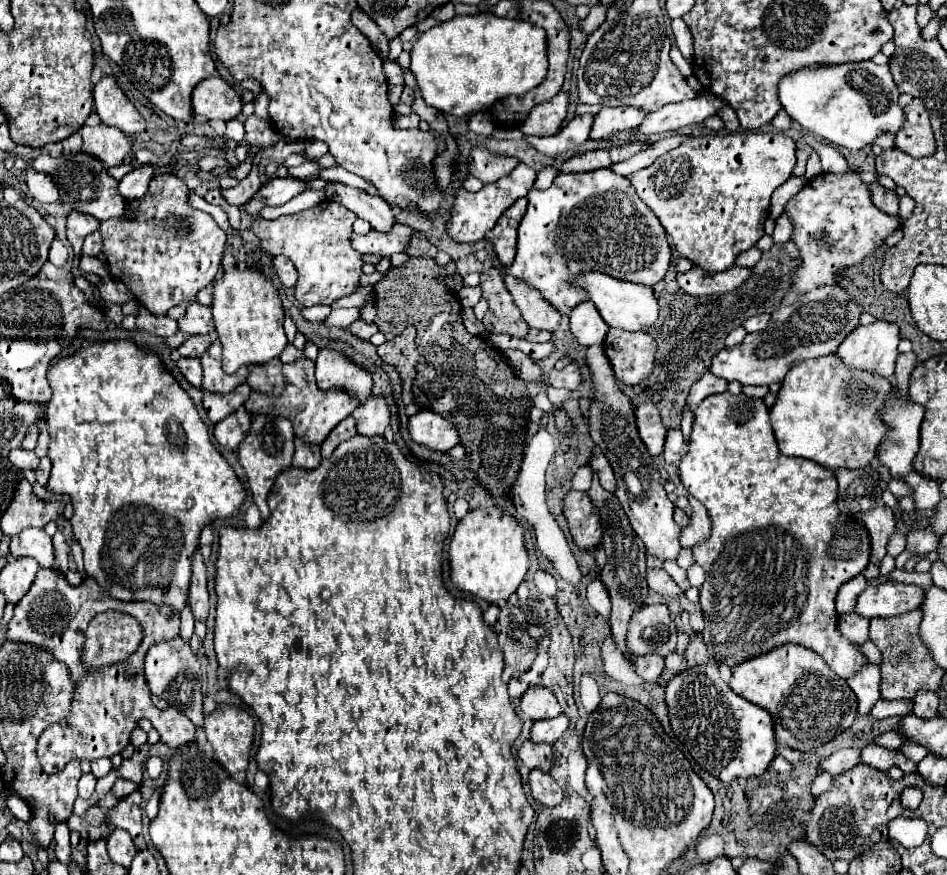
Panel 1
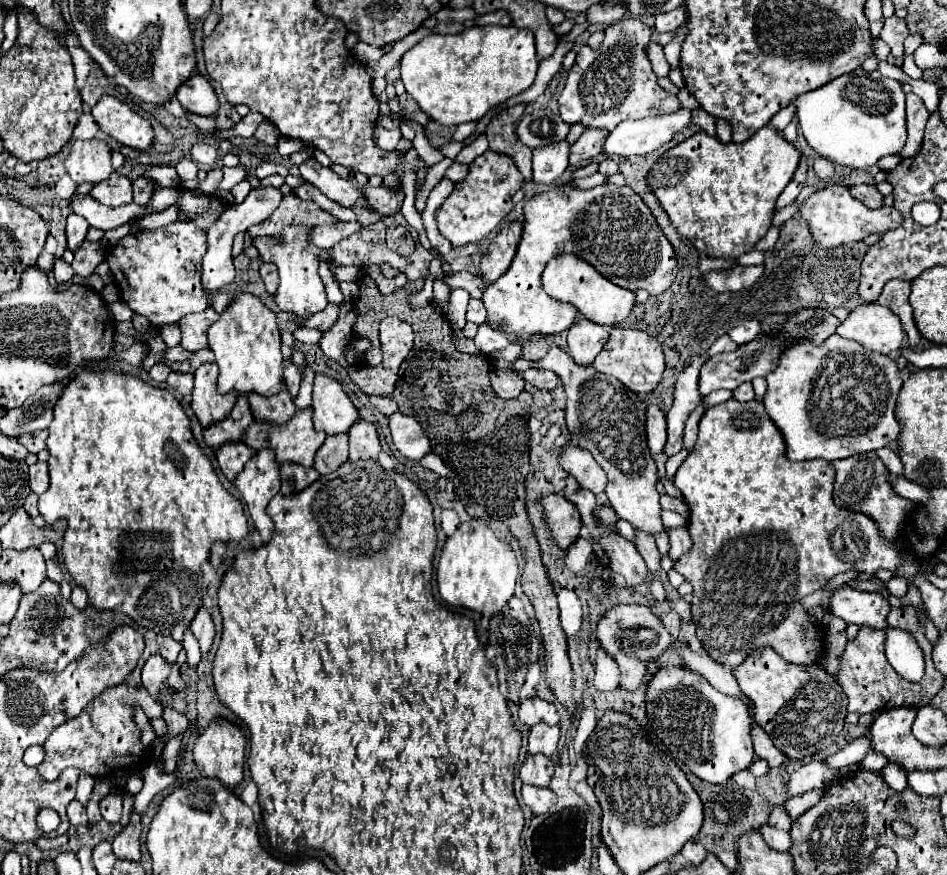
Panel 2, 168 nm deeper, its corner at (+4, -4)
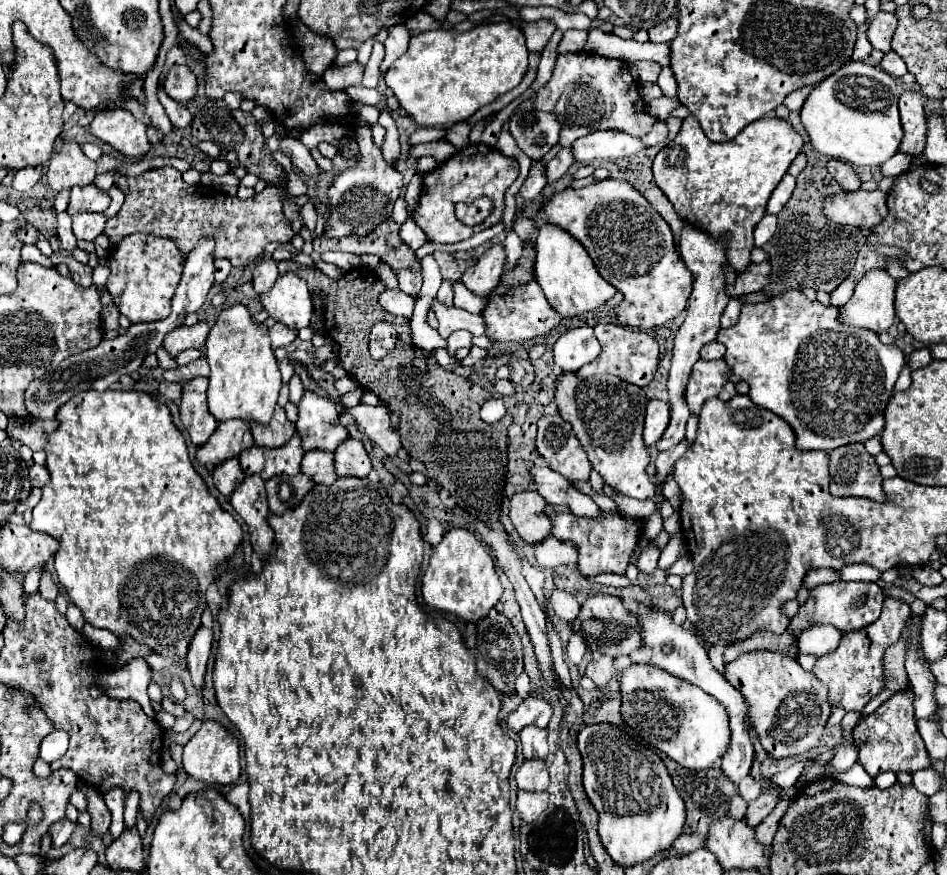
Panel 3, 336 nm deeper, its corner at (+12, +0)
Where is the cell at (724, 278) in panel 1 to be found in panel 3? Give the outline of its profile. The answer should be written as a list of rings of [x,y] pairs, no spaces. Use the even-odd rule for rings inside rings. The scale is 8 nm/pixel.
[[[751,264],[743,274],[737,276],[737,282],[733,286],[727,286],[727,294],[731,298],[739,298],[749,292],[759,292],[771,282],[771,264]]]

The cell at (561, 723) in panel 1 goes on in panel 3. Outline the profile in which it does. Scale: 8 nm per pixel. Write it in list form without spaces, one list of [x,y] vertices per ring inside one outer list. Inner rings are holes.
[[[527,726],[519,732],[523,756],[527,760],[545,760],[547,758],[547,730],[537,726]]]

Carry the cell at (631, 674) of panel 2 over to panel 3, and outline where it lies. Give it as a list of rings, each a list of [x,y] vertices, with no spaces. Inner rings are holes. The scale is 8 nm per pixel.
[[[599,656],[597,660],[591,660],[585,668],[585,676],[591,678],[597,688],[607,686],[617,676],[617,672],[613,668],[613,658],[611,656]]]

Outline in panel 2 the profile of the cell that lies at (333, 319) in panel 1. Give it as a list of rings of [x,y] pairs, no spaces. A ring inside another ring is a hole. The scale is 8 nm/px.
[[[299,328],[299,330],[293,332],[293,336],[295,336],[299,342],[317,344],[319,338],[321,338],[321,332],[319,332],[319,330],[311,330],[311,328]]]

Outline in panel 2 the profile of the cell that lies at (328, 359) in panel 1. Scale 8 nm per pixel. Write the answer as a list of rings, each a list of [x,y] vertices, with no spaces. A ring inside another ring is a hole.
[[[325,374],[315,376],[311,406],[315,410],[313,414],[315,428],[327,434],[347,432],[349,426],[359,418],[359,412],[349,400],[343,386]]]

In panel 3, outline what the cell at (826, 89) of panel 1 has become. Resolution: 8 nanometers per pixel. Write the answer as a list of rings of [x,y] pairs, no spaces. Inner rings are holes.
[[[849,62],[841,66],[835,74],[831,74],[831,78],[825,78],[809,94],[801,110],[801,122],[809,134],[811,146],[817,152],[831,158],[841,158],[853,166],[881,166],[885,160],[897,154],[903,138],[897,100],[899,100],[899,88],[891,74],[883,72],[877,66],[869,66],[865,62]]]

